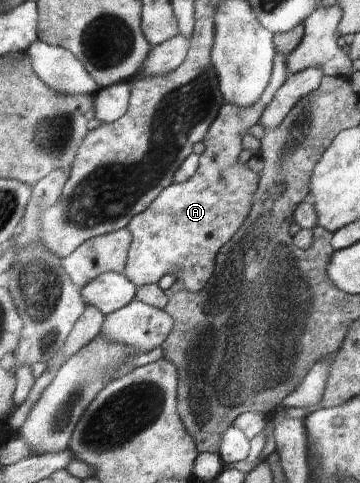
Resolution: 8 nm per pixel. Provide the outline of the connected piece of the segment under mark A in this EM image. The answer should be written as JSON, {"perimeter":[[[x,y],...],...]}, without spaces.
{"perimeter":[[[276,52],[269,84],[261,98],[251,106],[224,103],[203,139],[205,150],[199,156],[195,174],[183,182],[171,183],[151,204],[126,226],[132,232],[131,250],[122,272],[138,288],[159,282],[165,274],[183,282],[188,292],[199,292],[216,270],[220,249],[240,230],[252,208],[258,174],[239,160],[243,140],[249,128],[260,124],[261,114],[268,108],[275,93],[287,80],[287,55]]]}

